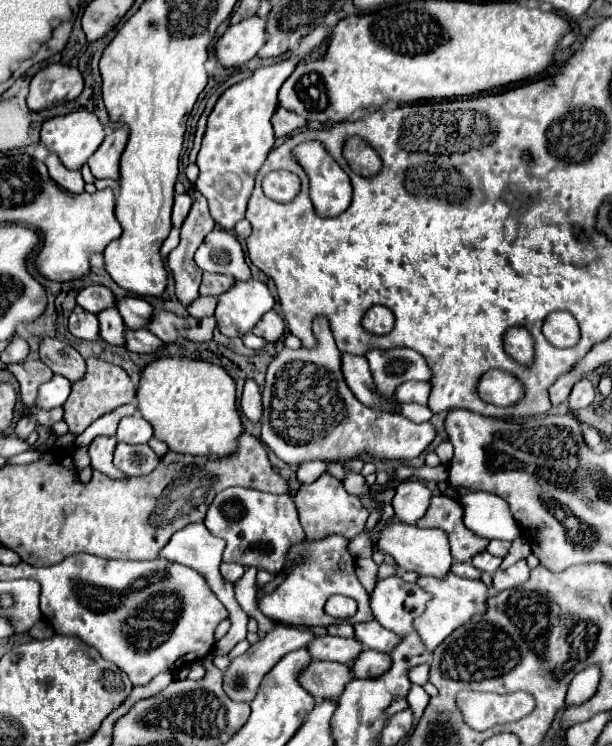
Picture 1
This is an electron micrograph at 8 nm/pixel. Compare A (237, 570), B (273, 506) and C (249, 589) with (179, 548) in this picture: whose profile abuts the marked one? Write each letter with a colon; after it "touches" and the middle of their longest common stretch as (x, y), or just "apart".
A: touches (222, 575)
B: touches (217, 537)
C: touches (238, 602)

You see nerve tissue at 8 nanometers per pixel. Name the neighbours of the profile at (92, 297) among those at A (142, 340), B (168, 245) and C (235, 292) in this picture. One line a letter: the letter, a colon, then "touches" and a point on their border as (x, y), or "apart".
A: apart
B: apart
C: apart

